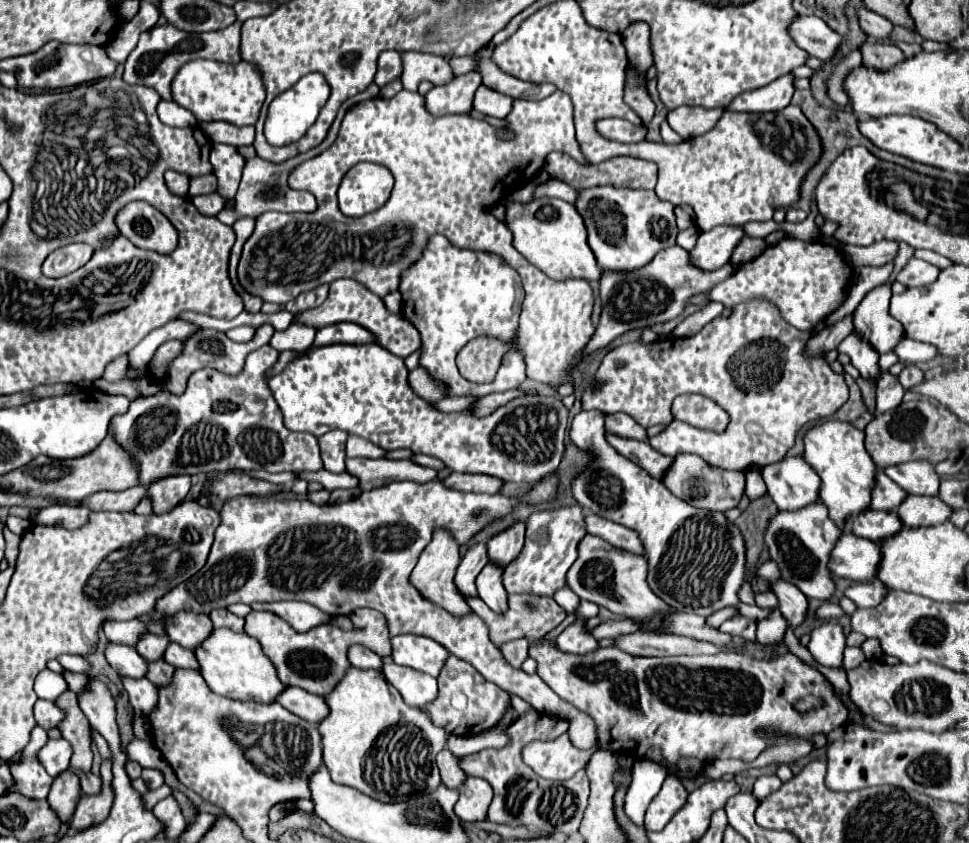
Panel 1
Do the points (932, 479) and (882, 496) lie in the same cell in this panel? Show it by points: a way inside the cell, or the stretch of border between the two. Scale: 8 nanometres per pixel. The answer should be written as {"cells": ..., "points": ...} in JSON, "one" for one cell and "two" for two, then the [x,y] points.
{"cells":"two","points":[[884,471],[884,474],[889,479],[892,479],[909,495]]}

